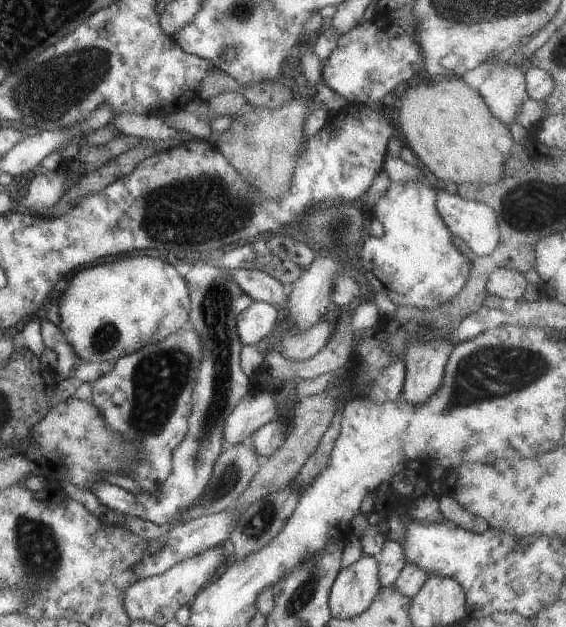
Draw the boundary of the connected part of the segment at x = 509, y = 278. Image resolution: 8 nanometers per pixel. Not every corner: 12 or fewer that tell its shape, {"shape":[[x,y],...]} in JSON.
{"shape":[[504,267],[489,274],[487,295],[516,300],[527,281],[524,272]]}

